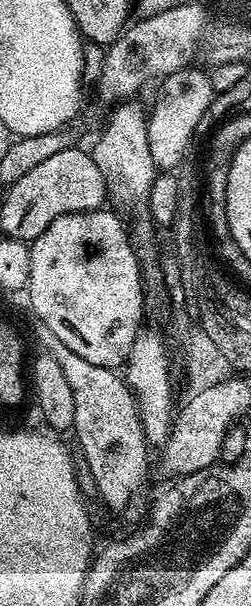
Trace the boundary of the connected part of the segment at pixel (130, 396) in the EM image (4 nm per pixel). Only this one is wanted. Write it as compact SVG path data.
M37 323L35 327L36 340L44 347L41 349L52 356L58 366L62 366L70 394L74 394L74 422L71 431L76 432L80 452L88 463L88 472L92 475L101 498L108 503L108 508L114 515L121 516L126 523L132 524L128 526L139 525L146 512L143 488L148 480L150 445L144 437L136 395L117 369L86 362L86 358L74 354L74 350L70 350L70 346L66 346L66 342L62 342L62 338L54 334L54 330L41 323Z

